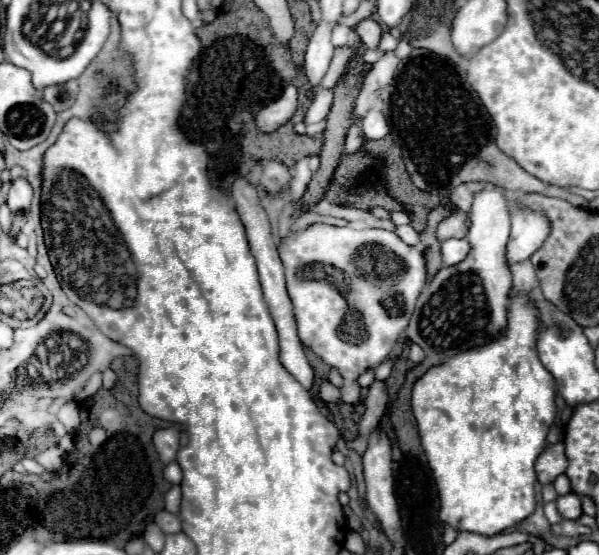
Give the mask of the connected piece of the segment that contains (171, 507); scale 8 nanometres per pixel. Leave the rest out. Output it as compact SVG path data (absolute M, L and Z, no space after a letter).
M172 486L172 488L166 492L166 496L164 496L166 510L168 510L168 512L178 512L178 508L180 508L180 500L182 500L180 486Z

